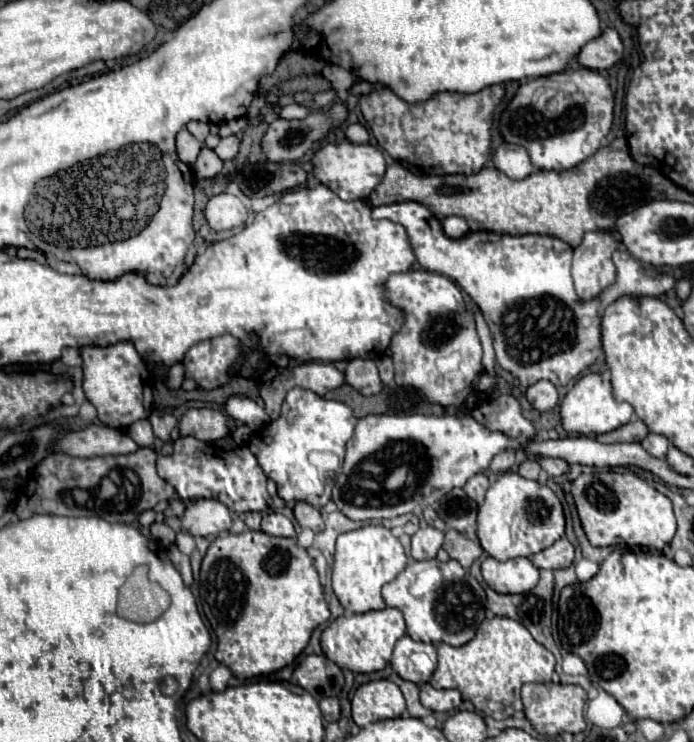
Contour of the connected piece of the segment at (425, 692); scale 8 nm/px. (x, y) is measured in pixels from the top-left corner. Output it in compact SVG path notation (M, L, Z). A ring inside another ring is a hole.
M423 684L419 690L421 704L431 712L449 712L459 708L463 702L459 690L435 690L431 684Z

